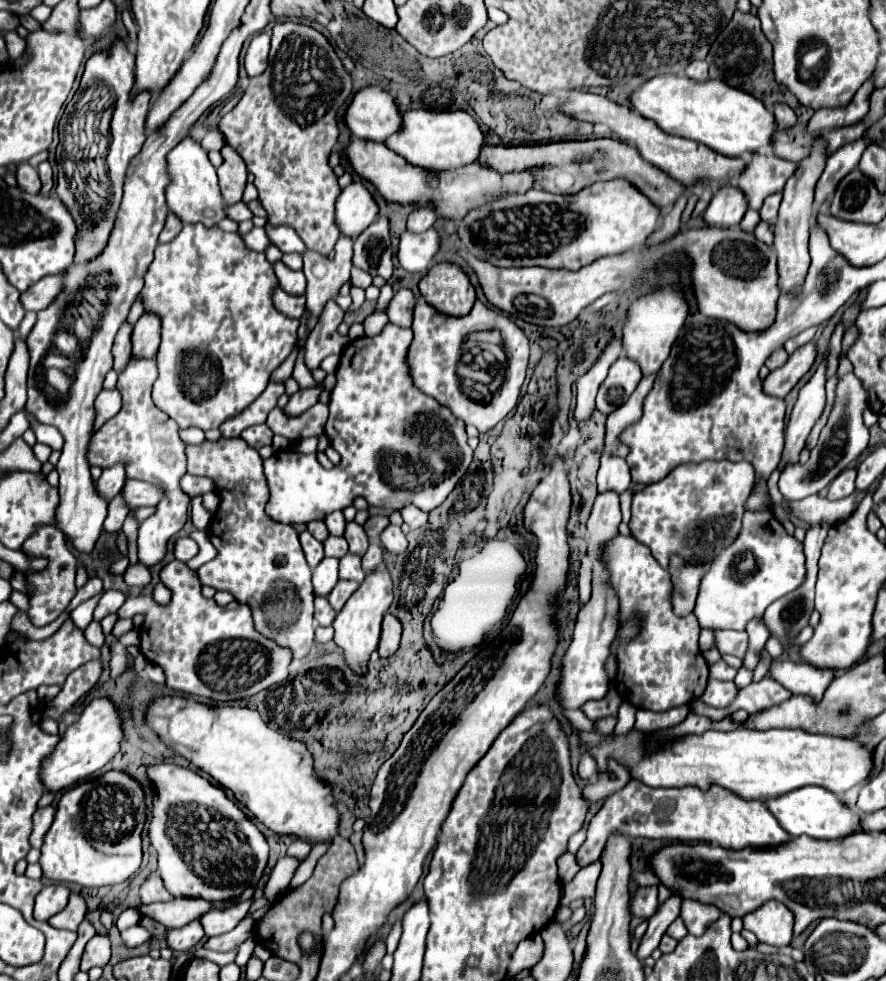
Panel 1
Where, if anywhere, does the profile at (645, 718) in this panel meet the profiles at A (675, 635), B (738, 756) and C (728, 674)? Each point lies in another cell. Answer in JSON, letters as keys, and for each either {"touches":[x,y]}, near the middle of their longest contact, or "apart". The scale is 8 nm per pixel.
{"A":{"touches":[663,710]},"B":{"touches":[640,731]},"C":"apart"}

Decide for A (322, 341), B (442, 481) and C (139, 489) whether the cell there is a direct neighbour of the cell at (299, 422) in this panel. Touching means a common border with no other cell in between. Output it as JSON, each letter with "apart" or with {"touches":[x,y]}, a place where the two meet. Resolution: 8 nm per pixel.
{"A":"apart","B":{"touches":[327,419]},"C":"apart"}

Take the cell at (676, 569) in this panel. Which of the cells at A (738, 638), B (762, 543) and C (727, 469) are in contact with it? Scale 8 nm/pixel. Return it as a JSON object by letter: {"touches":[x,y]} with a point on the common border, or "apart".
{"A":"apart","B":{"touches":[697,593]},"C":{"touches":[682,559]}}

